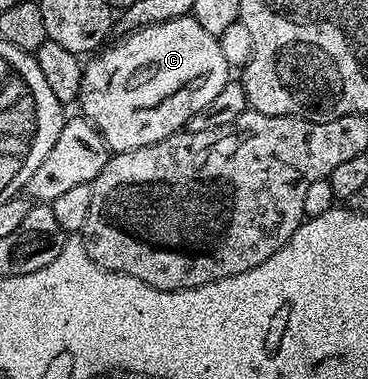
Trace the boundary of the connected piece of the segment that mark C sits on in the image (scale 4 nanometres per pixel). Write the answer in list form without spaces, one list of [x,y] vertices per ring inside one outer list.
[[[195,18],[165,20],[165,24],[142,26],[140,30],[124,33],[122,37],[120,42],[112,41],[86,59],[77,99],[77,106],[83,109],[80,110],[82,117],[99,129],[108,151],[145,148],[165,140],[170,134],[180,133],[188,120],[212,103],[229,81],[229,67],[218,37],[205,32]]]

